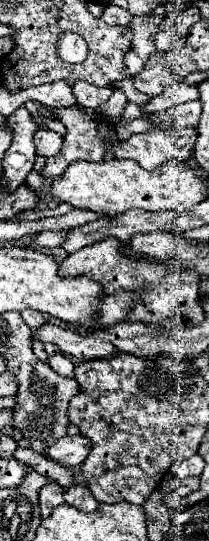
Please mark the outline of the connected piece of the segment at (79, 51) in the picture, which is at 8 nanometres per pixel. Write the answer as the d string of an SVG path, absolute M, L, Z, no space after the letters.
M65 33L59 39L57 55L67 63L83 63L87 57L87 43L75 33Z

